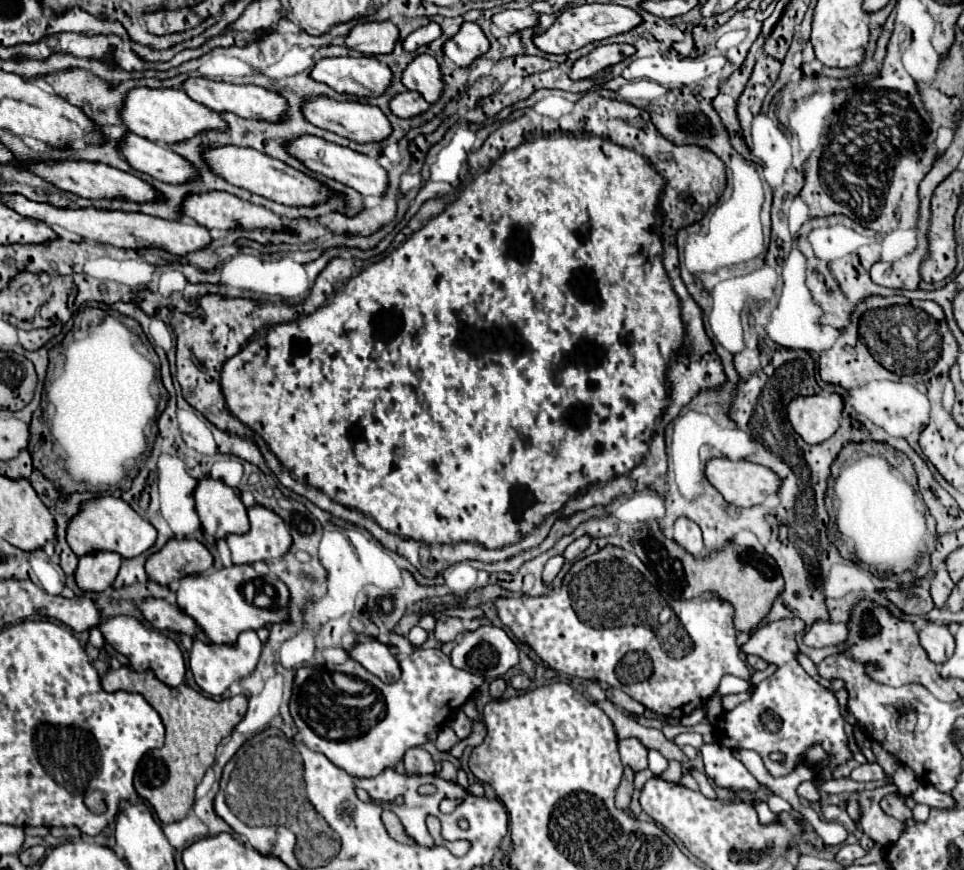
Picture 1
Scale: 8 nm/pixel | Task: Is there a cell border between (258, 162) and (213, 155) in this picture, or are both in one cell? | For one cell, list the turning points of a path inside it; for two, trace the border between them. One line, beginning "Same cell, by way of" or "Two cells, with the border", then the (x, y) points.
Same cell, by way of (236, 167)

